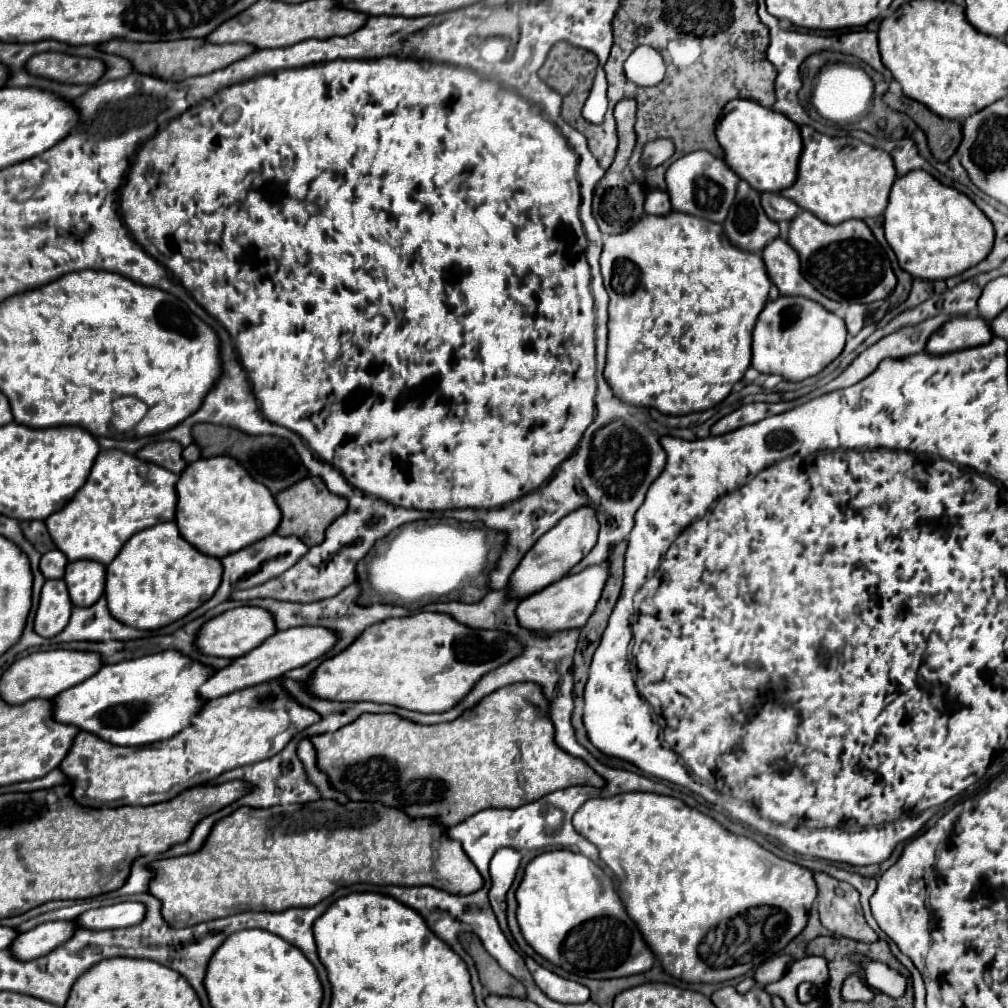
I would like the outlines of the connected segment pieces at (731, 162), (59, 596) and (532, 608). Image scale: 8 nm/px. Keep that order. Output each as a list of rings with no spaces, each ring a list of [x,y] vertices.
[[[734,99],[722,109],[716,137],[720,147],[724,149],[726,165],[760,193],[778,193],[794,183],[798,157],[802,151],[802,139],[800,127],[786,115],[762,107],[756,101]]]
[[[62,579],[46,581],[42,587],[42,597],[34,623],[36,633],[42,637],[58,635],[66,627],[70,613],[72,613],[72,603],[66,591],[66,583],[62,583]]]
[[[604,561],[598,565],[590,565],[580,573],[564,575],[562,579],[554,581],[554,585],[550,583],[548,587],[532,593],[530,597],[524,597],[516,609],[518,621],[528,629],[546,631],[546,633],[570,629],[570,627],[584,627],[596,609],[596,603],[602,595],[608,577],[610,577],[610,565]]]

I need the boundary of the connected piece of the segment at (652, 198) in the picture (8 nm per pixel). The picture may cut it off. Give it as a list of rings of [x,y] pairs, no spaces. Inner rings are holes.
[[[650,191],[648,197],[646,197],[646,203],[644,203],[644,209],[650,215],[658,215],[658,217],[668,215],[672,211],[668,193],[664,193],[664,191]]]

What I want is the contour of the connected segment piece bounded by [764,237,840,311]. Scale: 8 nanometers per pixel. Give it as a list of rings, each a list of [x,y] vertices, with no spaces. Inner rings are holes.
[[[782,237],[774,239],[774,243],[770,243],[764,249],[764,265],[766,265],[766,271],[772,279],[772,283],[780,289],[780,295],[802,295],[802,297],[808,297],[812,301],[818,301],[828,311],[840,309],[840,303],[830,301],[824,295],[820,295],[802,277],[798,253]]]

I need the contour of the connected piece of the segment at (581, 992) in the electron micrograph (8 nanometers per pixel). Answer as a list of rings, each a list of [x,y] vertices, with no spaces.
[[[524,957],[526,959],[526,965],[528,965],[528,971],[532,973],[532,979],[534,983],[554,1001],[560,1001],[560,1003],[584,1003],[590,999],[590,991],[588,987],[576,983],[576,981],[568,981],[564,977],[558,977],[556,973],[540,967],[534,959],[530,957]]]

